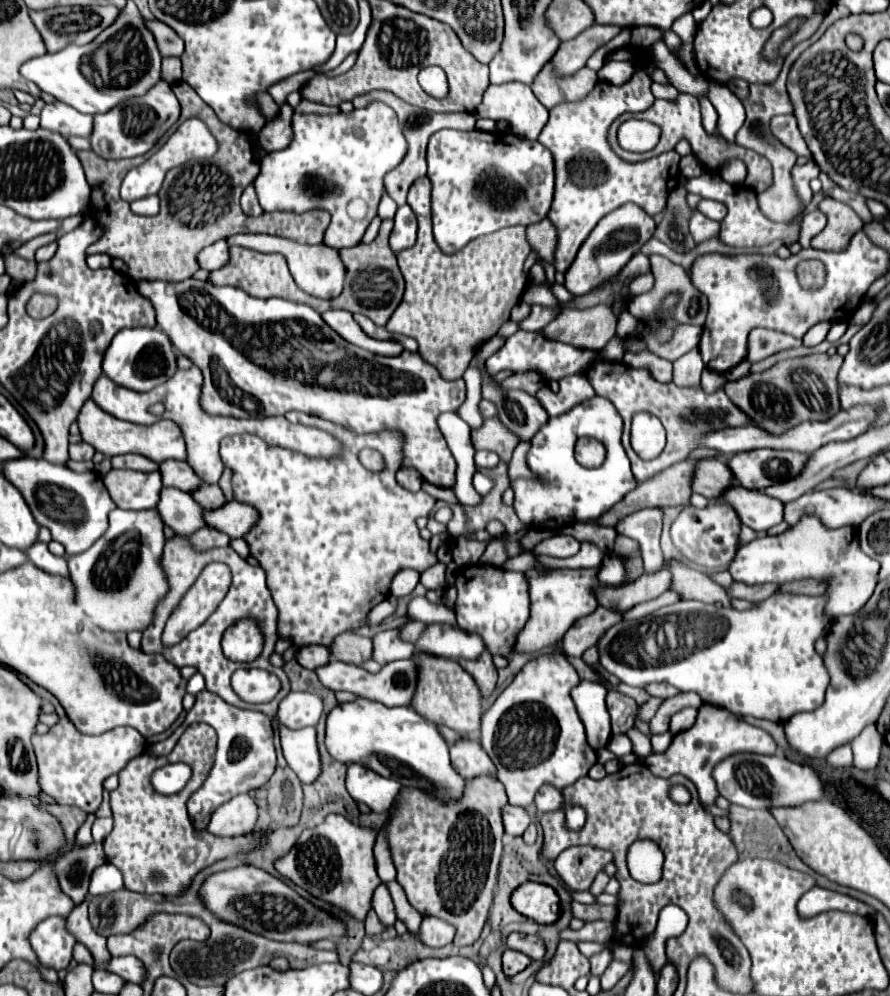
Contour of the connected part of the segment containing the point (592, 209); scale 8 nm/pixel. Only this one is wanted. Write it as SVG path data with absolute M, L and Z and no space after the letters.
M636 70L622 86L598 82L578 104L560 104L560 108L550 110L550 120L542 128L538 142L544 144L556 160L556 192L548 218L558 228L556 270L562 274L572 266L578 248L606 214L626 202L634 202L654 216L664 210L670 190L678 184L680 156L674 150L632 164L618 158L606 140L608 126L622 112L642 112L654 104L650 84L650 76L644 70Z

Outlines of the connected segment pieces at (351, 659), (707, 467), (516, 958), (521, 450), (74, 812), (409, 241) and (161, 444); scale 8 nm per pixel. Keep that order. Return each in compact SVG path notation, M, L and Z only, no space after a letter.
M346 632L346 634L340 634L334 638L334 646L330 650L332 650L332 656L336 660L362 666L364 662L372 660L374 646L372 646L370 638L358 636L354 632Z
M704 460L700 468L696 470L696 484L692 484L692 490L706 496L708 500L720 498L728 488L732 488L734 476L728 464L720 460Z
M506 950L504 956L502 956L502 966L504 966L504 972L506 972L508 976L520 974L522 970L528 968L530 962L532 962L532 960L530 960L526 954L514 952L514 950Z
M520 442L520 444L514 448L512 460L510 460L510 480L512 480L512 476L531 477L532 472L527 466L526 452L528 452L528 442Z
M50 804L48 810L50 810L56 818L60 818L60 822L62 822L62 826L64 826L64 832L66 832L66 838L68 838L68 842L72 842L74 836L76 836L76 830L78 830L80 824L84 822L86 814L80 812L78 808L64 808L64 806L58 806L58 804Z
M400 206L394 216L394 228L390 234L390 248L394 252L400 252L404 248L410 248L416 242L416 216L412 208Z
M88 400L84 404L84 408L80 410L78 416L78 426L80 426L80 434L82 440L92 444L98 452L106 454L106 456L118 456L118 454L142 454L150 460L154 460L156 464L162 464L166 460L186 460L186 442L184 436L180 432L180 426L172 420L158 420L152 426L138 426L132 422L122 422L118 418L112 418L108 412L104 412L102 408L98 408L96 404L92 404L92 400Z

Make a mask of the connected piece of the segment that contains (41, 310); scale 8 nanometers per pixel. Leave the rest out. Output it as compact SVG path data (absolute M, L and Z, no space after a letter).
M32 294L32 298L28 300L26 312L32 318L46 318L56 310L56 296L48 296L48 294Z

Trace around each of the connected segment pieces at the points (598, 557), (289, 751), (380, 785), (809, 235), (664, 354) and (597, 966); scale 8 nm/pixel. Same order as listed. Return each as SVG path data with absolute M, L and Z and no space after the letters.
M582 544L582 550L576 556L566 558L566 560L548 558L548 556L536 556L536 558L544 560L552 568L598 568L602 564L604 554L596 548L592 548L592 544Z
M274 716L272 722L280 730L282 740L282 752L288 762L288 766L296 772L296 776L304 784L312 784L322 774L322 760L316 744L316 728L286 728L280 724L280 720Z
M350 764L346 790L356 802L366 804L372 812L388 812L400 790L400 784L396 780L382 778L362 764Z
M818 208L806 212L804 218L802 218L802 234L800 234L800 244L802 244L802 248L808 248L808 246L810 246L810 240L812 240L818 232L822 232L824 226L826 226L826 216L824 216L824 212L820 212Z
M682 324L682 328L676 330L676 336L668 342L668 344L660 344L656 340L656 336L646 338L648 349L653 354L657 354L664 360L674 362L676 358L680 358L682 354L690 352L692 348L698 346L702 336L702 328L700 326L692 326L692 324Z
M608 948L600 950L598 954L594 954L594 956L590 958L590 964L592 964L592 972L590 972L590 974L604 974L604 970L606 970L608 964L610 964L610 960L612 960L612 952L610 952Z

